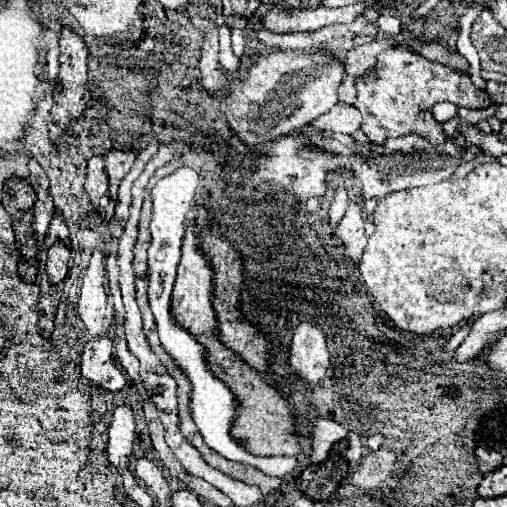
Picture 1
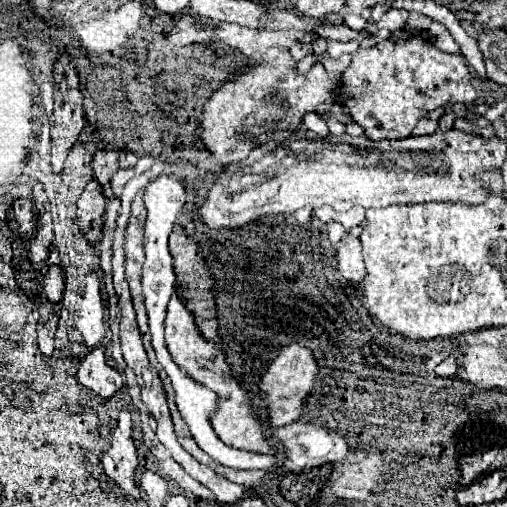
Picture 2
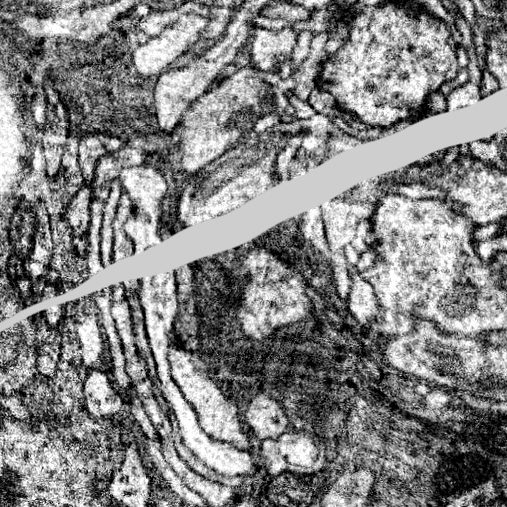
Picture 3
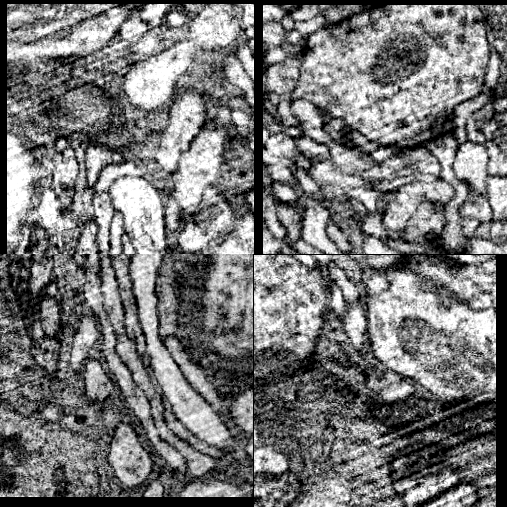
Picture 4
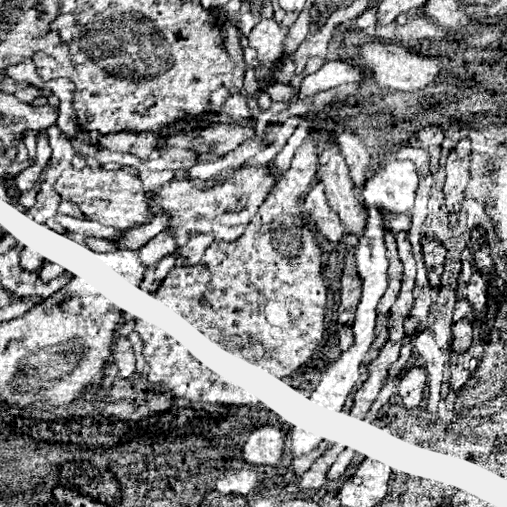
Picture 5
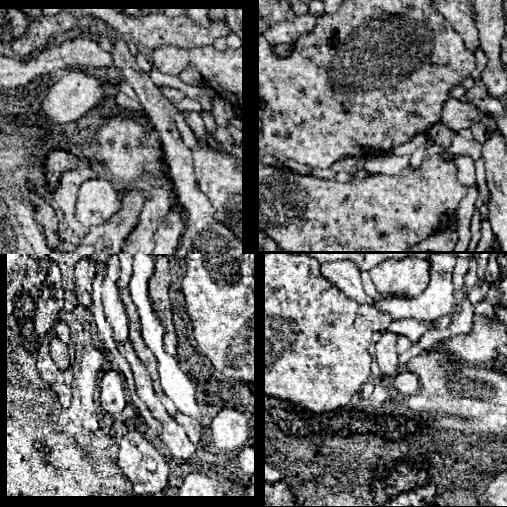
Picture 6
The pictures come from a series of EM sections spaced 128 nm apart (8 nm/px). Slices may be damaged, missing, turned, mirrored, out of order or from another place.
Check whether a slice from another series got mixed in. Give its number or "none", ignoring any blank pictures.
none

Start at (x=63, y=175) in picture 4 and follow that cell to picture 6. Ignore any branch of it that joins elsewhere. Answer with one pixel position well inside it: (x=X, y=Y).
(x=46, y=216)

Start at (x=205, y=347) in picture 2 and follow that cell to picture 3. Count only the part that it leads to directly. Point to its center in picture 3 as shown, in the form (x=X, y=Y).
(x=222, y=417)

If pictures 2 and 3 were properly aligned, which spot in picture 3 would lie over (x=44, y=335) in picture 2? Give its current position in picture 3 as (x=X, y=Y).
(x=45, y=338)

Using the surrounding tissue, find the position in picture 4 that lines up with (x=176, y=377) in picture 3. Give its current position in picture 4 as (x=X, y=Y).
(x=169, y=352)

